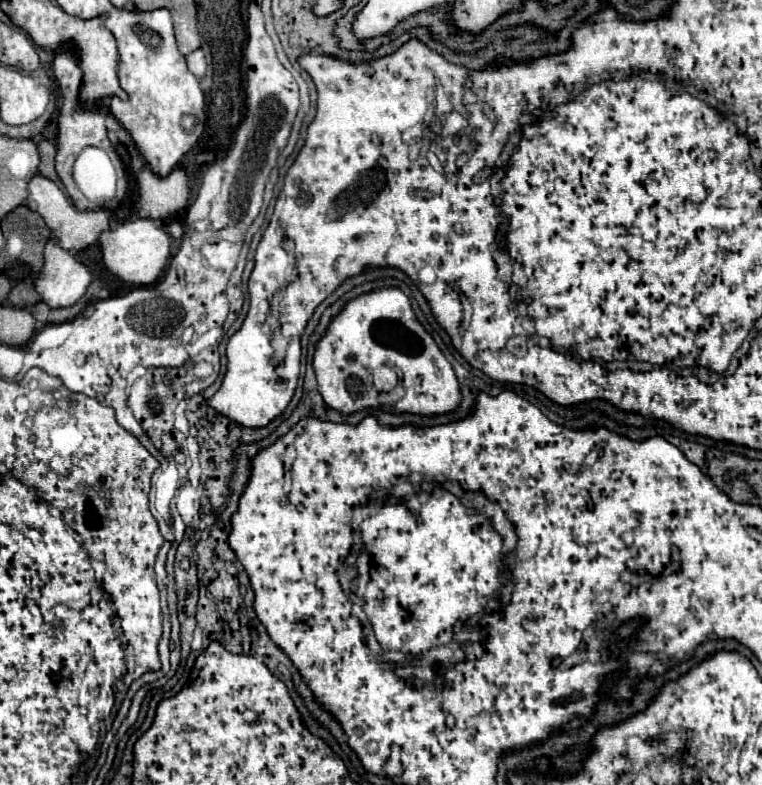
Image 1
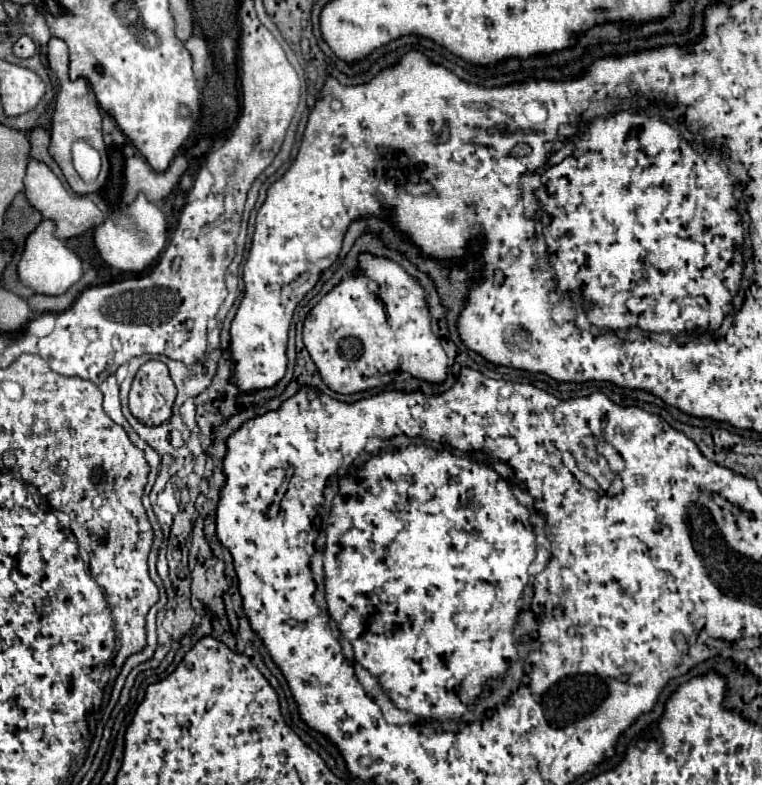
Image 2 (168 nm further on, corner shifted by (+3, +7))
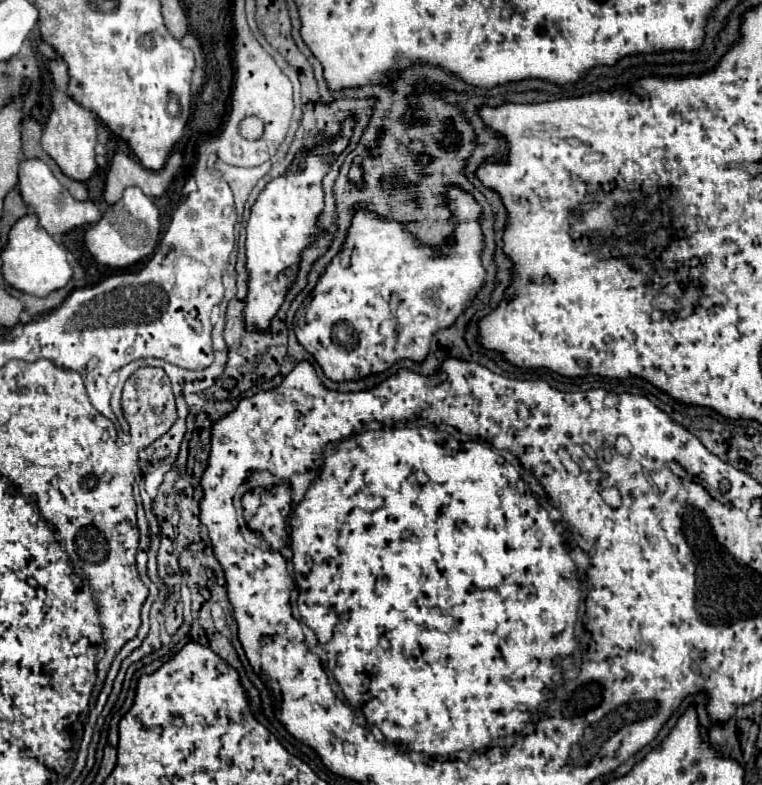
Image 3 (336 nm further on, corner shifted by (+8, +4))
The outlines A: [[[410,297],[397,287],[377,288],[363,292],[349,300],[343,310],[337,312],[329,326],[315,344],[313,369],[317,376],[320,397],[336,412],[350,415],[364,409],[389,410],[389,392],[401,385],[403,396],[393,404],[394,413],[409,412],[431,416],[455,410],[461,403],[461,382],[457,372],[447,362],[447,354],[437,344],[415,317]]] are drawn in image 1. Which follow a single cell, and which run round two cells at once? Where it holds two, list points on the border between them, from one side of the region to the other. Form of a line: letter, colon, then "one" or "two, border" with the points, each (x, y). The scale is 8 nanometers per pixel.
A: one

